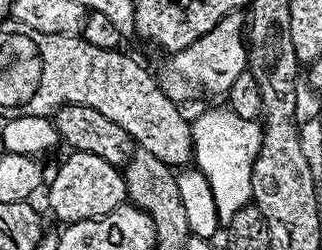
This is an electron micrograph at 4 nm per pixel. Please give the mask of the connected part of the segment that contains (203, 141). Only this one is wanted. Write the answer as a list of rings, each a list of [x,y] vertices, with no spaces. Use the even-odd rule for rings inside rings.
[[[215,110],[191,122],[193,162],[212,188],[220,223],[231,221],[241,208],[251,202],[253,164],[262,143],[263,128],[258,121],[241,120],[241,116],[230,112],[222,114]]]

